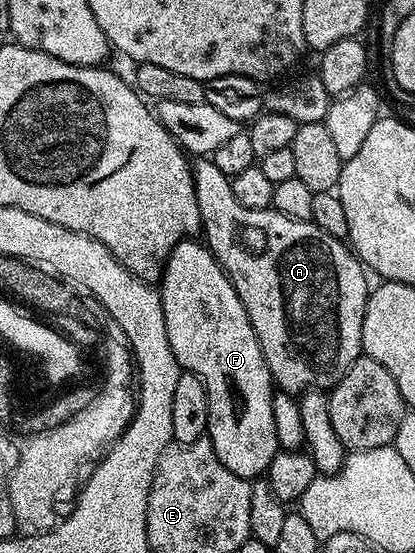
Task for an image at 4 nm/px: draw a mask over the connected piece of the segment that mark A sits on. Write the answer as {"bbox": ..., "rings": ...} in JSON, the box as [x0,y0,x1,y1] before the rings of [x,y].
{"bbox":[192,156,372,396],"rings":[[[198,156],[193,159],[192,169],[194,172],[194,187],[196,188],[196,204],[200,204],[200,216],[202,217],[201,233],[204,237],[205,245],[209,246],[214,254],[215,260],[222,266],[222,271],[230,278],[230,283],[236,288],[236,296],[244,304],[244,312],[248,312],[248,320],[256,332],[256,340],[260,344],[260,352],[264,352],[264,360],[270,369],[270,377],[274,379],[274,385],[281,393],[301,396],[306,390],[324,390],[329,391],[341,380],[352,368],[354,361],[363,353],[362,349],[362,325],[364,324],[364,312],[366,311],[366,302],[370,298],[372,289],[371,283],[366,283],[368,277],[367,271],[361,262],[358,261],[353,249],[343,239],[328,236],[314,222],[301,222],[292,220],[284,216],[278,210],[273,208],[269,210],[253,210],[244,208],[236,196],[232,196],[231,178],[220,168],[216,168],[213,160],[206,156]]]}

